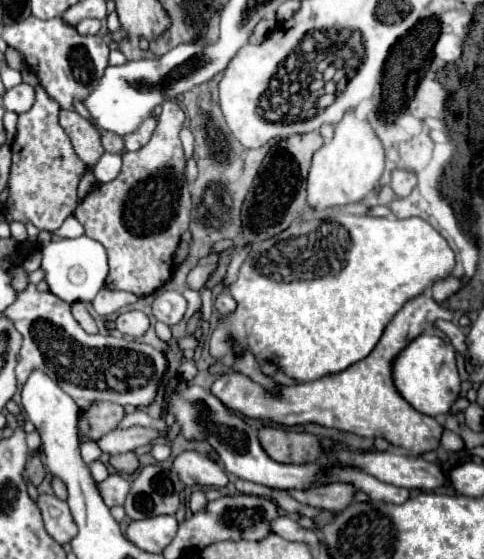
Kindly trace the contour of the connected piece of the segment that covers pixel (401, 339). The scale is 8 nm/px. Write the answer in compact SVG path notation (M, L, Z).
M422 294L414 298L412 302L406 302L404 308L392 318L392 322L386 326L378 346L366 356L364 360L352 364L348 370L324 376L314 382L298 384L298 386L284 386L280 390L280 396L268 396L262 386L252 382L250 378L238 374L238 372L226 372L212 384L212 394L216 394L226 406L232 406L232 410L260 418L260 420L272 420L284 426L294 424L308 424L316 422L328 428L338 428L346 432L354 432L360 436L370 438L386 438L390 444L404 448L412 456L422 456L426 452L440 448L440 436L444 432L442 424L434 420L432 416L416 412L394 388L394 376L392 366L396 356L420 334L434 330L436 320L450 320L452 312L436 304L430 296Z

